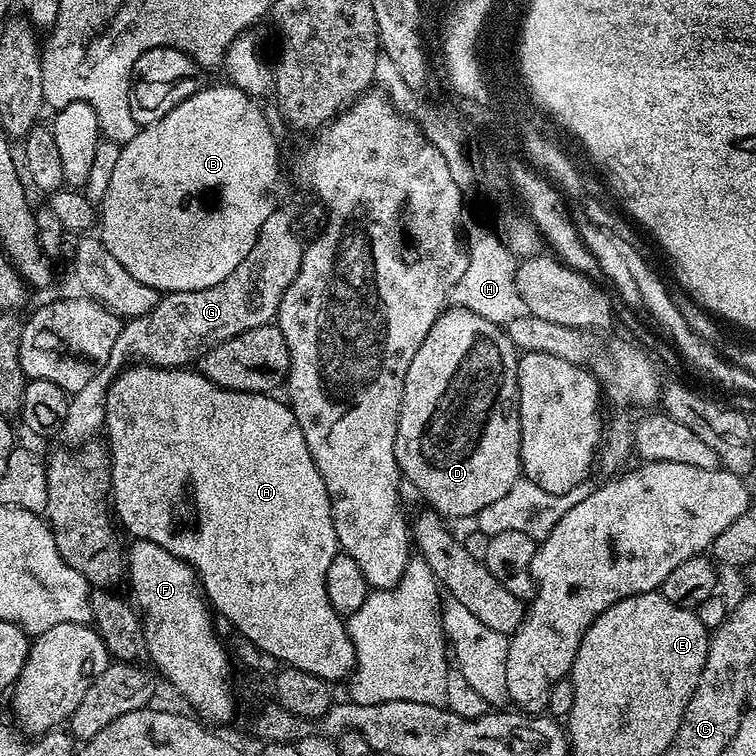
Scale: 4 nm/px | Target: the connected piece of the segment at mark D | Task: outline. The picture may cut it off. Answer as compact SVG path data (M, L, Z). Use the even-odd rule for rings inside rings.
M455 306L445 307L440 316L430 326L430 334L418 346L418 354L414 354L414 362L410 362L410 370L406 370L406 382L402 390L400 417L396 431L396 461L400 467L403 479L408 480L424 495L424 504L433 508L445 518L451 516L470 516L476 518L480 510L496 502L498 498L510 490L510 486L522 476L520 466L520 406L516 395L516 366L518 350L510 342L507 331L501 325L482 318L482 314L474 314L469 308Z

